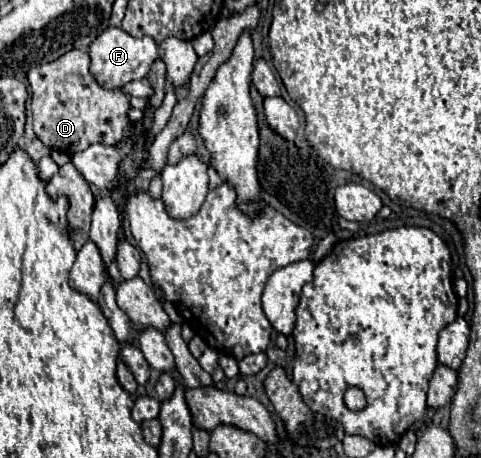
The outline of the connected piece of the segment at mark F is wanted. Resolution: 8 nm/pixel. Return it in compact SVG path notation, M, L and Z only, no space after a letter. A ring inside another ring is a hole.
M108 26L92 44L90 44L90 70L94 78L106 88L122 88L132 80L140 80L148 74L152 62L160 58L158 44L150 36L132 38L128 32L116 26Z

